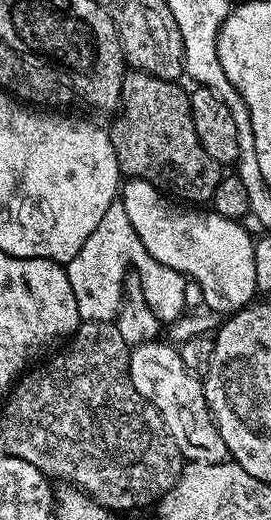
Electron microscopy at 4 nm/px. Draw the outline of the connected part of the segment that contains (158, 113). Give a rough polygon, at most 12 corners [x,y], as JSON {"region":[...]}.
{"region":[[127,69],[108,133],[123,175],[206,204],[224,170],[178,82]]}

